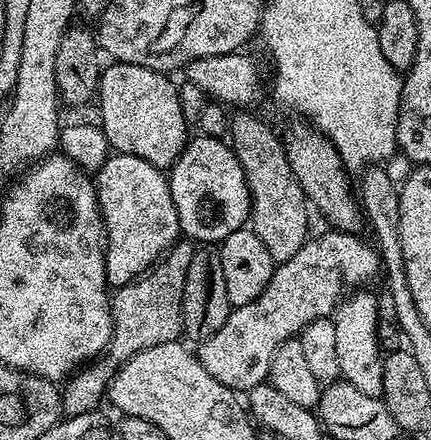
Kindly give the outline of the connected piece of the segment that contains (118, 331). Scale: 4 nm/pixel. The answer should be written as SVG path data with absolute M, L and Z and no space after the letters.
M180 240L146 274L129 285L118 287L111 297L111 339L98 358L76 371L62 387L62 413L66 417L96 413L107 387L120 367L139 352L176 342L184 333L183 298L185 277L194 254L194 245Z

